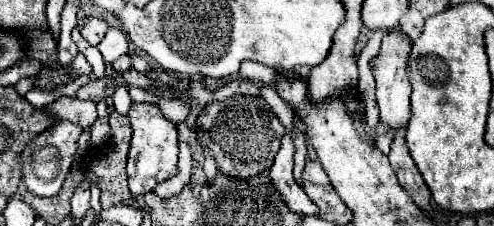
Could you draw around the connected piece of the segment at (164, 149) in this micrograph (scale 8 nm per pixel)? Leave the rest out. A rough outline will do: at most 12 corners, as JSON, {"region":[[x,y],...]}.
{"region":[[132,104],[133,199],[176,174],[178,138],[156,104]]}

